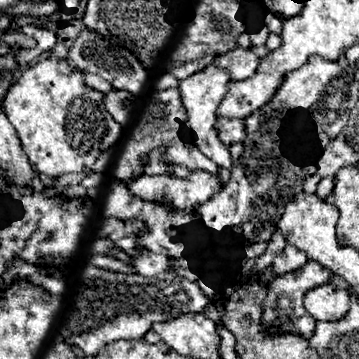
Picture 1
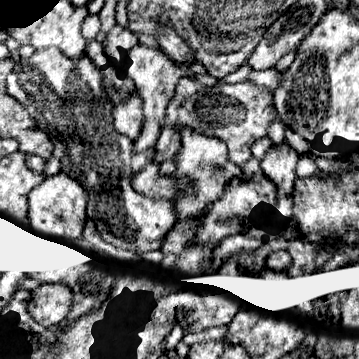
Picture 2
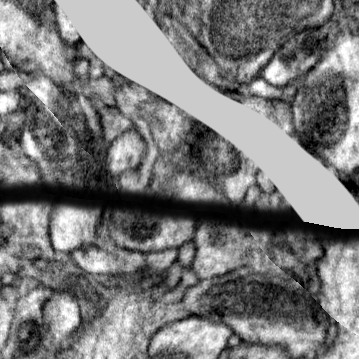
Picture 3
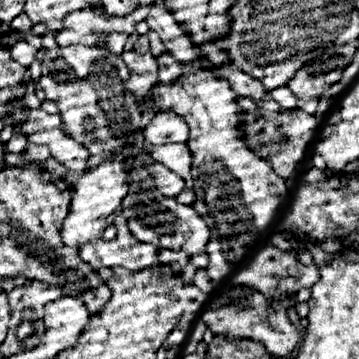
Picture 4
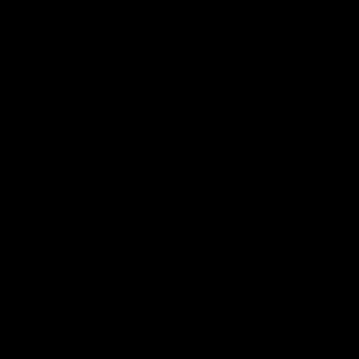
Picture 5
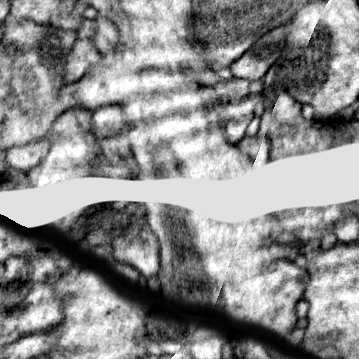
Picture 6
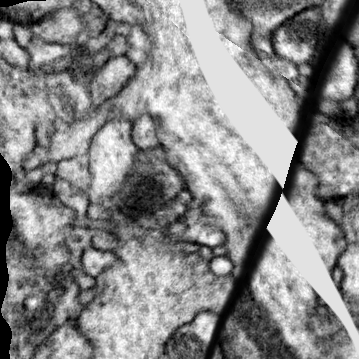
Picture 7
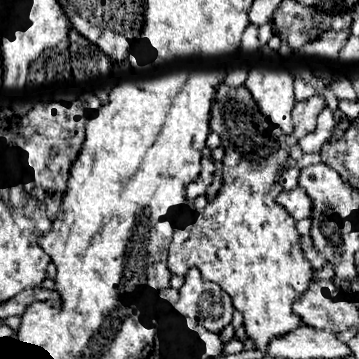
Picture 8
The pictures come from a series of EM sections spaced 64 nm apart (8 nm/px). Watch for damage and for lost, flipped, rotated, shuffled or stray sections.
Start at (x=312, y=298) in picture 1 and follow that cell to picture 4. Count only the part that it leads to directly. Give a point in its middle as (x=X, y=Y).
(x=65, y=319)

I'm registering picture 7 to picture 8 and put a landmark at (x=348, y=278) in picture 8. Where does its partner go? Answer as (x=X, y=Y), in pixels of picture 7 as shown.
(x=41, y=329)

